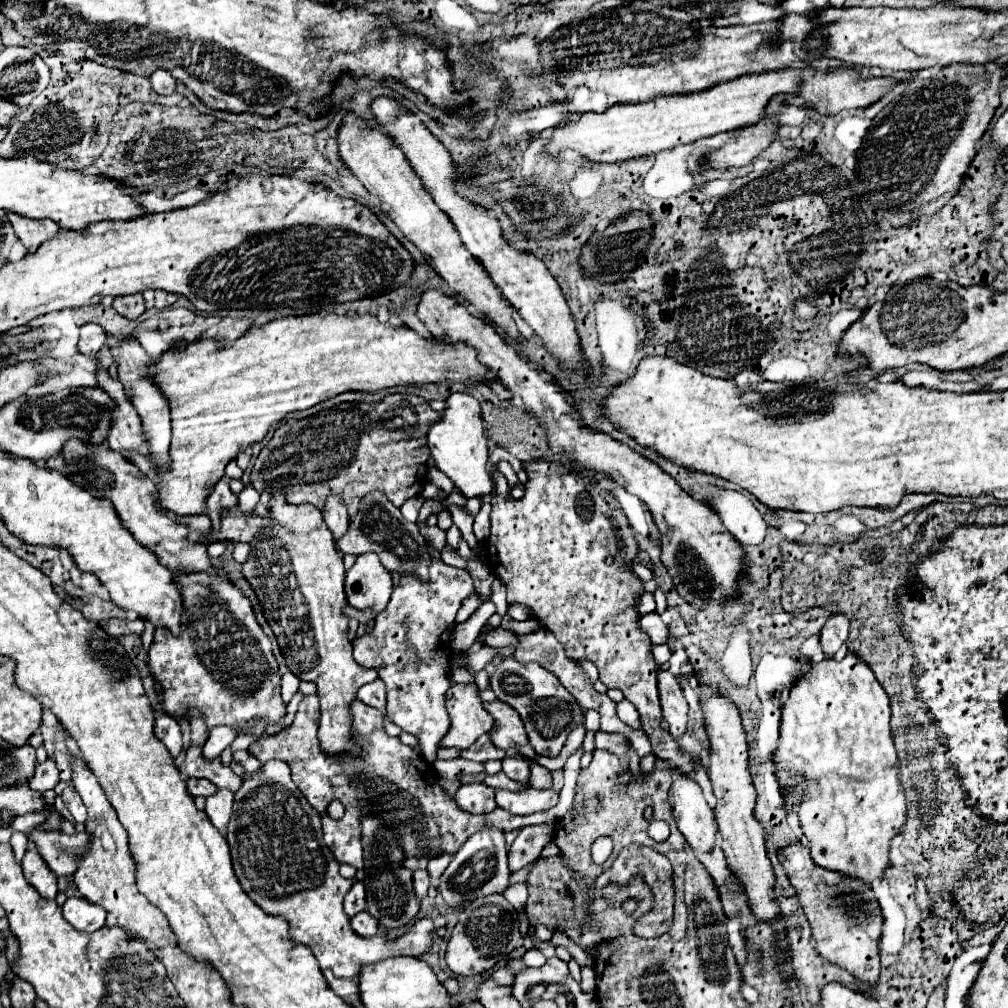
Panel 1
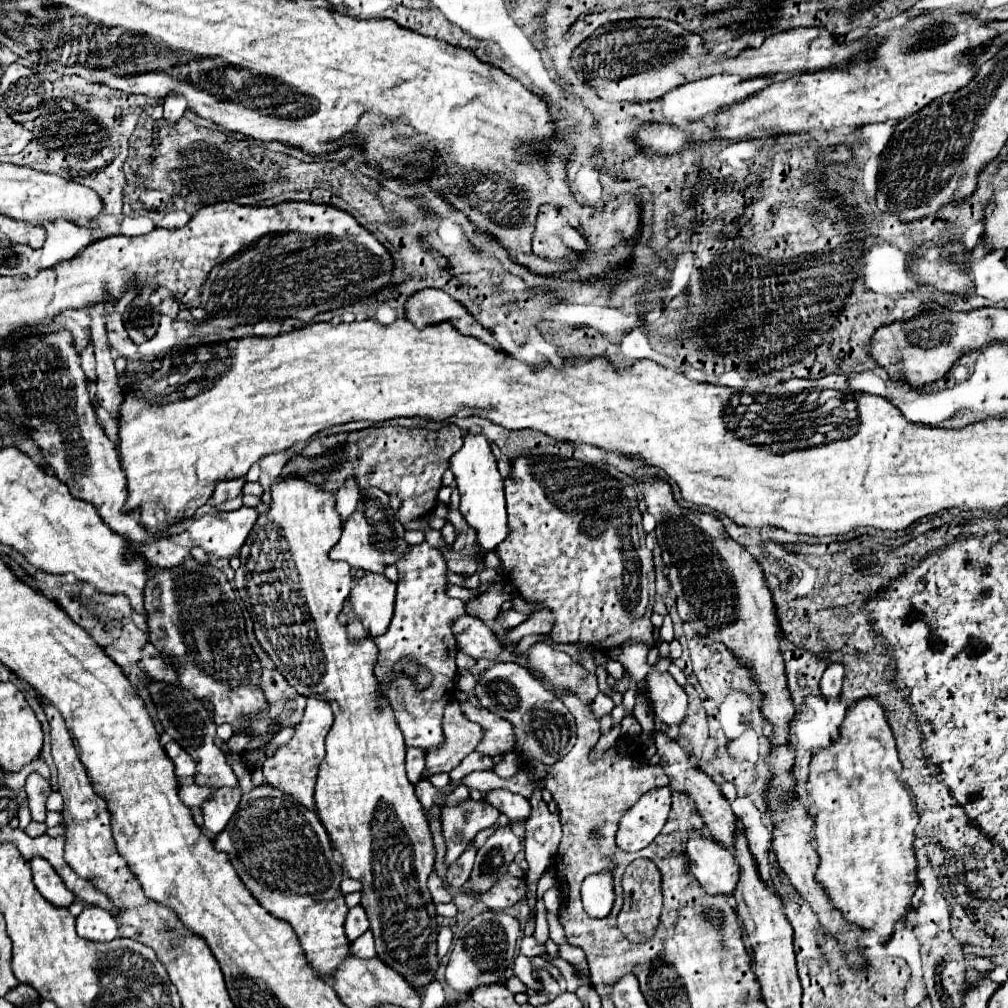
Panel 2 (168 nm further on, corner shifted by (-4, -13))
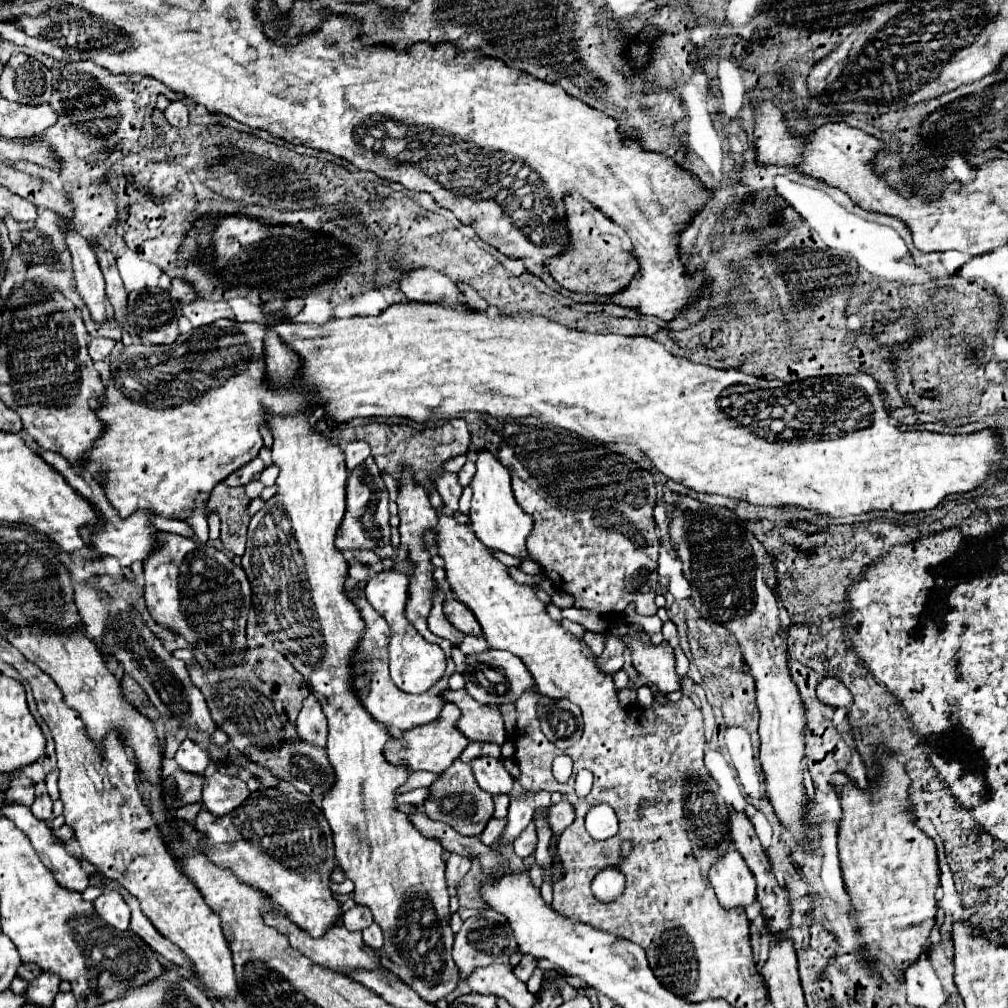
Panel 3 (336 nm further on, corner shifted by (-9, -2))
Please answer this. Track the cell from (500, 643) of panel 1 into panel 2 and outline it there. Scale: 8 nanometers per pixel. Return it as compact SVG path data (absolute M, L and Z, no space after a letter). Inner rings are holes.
M467 613L453 621L453 635L457 637L459 651L471 655L477 661L495 661L503 651L491 627Z

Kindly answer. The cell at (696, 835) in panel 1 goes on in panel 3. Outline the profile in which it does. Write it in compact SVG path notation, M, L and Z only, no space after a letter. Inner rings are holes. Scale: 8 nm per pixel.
M726 850L708 870L708 880L724 908L748 906L756 898L756 880L744 858L734 850Z

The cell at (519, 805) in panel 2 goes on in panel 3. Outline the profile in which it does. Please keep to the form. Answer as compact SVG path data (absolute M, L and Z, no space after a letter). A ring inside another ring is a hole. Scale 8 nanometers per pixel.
M478 758L472 764L476 782L488 794L510 794L514 788L514 778L504 770L498 758Z

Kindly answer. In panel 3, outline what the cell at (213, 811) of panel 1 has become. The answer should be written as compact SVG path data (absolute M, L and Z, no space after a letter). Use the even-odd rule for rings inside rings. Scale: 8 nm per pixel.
M216 770L204 782L202 802L210 814L224 816L224 814L232 812L236 806L240 806L248 798L248 794L250 794L250 790L244 780Z

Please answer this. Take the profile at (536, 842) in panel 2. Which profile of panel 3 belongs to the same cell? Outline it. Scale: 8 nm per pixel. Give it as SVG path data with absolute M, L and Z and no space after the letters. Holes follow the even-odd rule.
M552 804L546 810L546 820L548 820L550 830L552 830L552 840L550 842L554 842L574 822L572 804Z

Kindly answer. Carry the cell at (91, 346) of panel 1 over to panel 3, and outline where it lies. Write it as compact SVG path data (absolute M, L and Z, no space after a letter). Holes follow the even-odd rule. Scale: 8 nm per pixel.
M94 338L94 340L90 340L90 344L88 344L88 352L90 352L90 358L96 362L96 360L104 360L110 352L112 352L112 348L114 348L114 340L110 340L110 338Z

